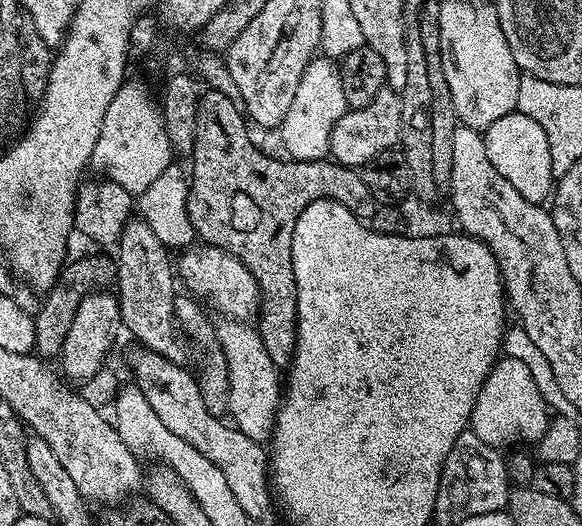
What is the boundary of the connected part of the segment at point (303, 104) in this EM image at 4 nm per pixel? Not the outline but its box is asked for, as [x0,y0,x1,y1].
[280,57,347,161]

